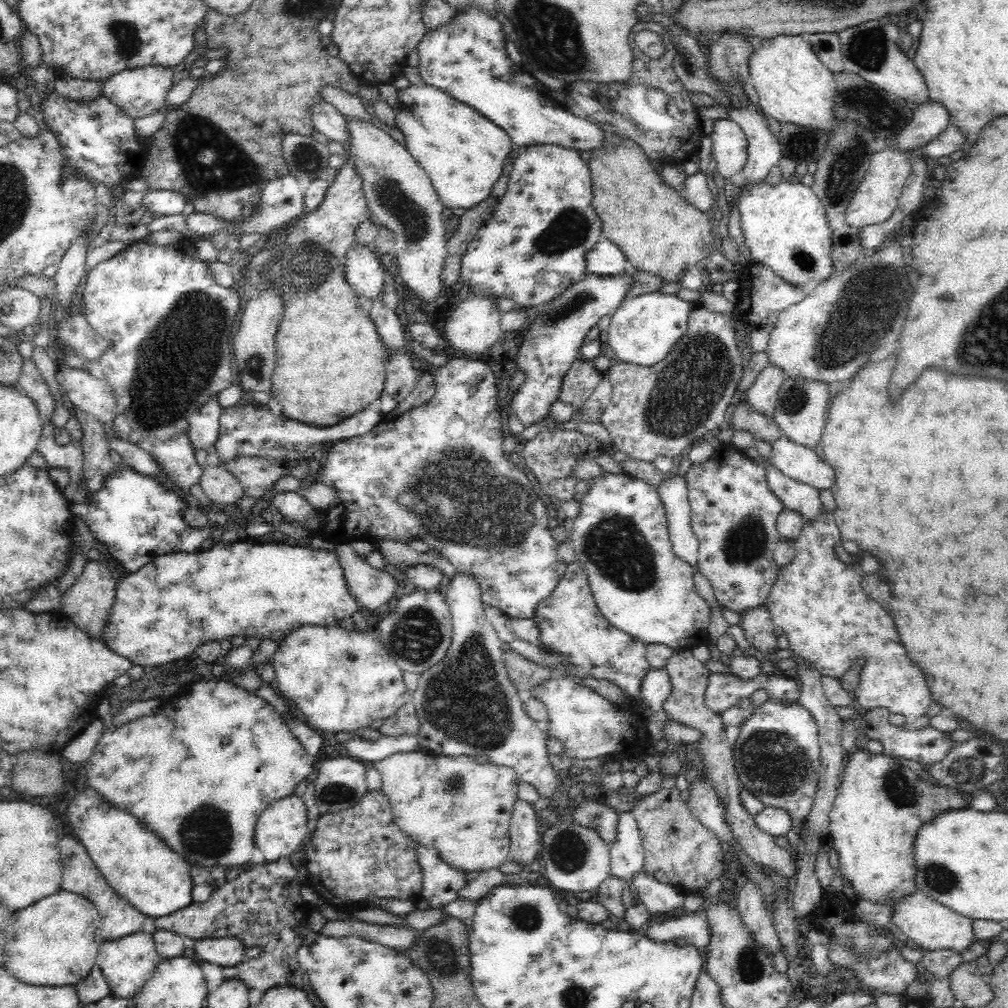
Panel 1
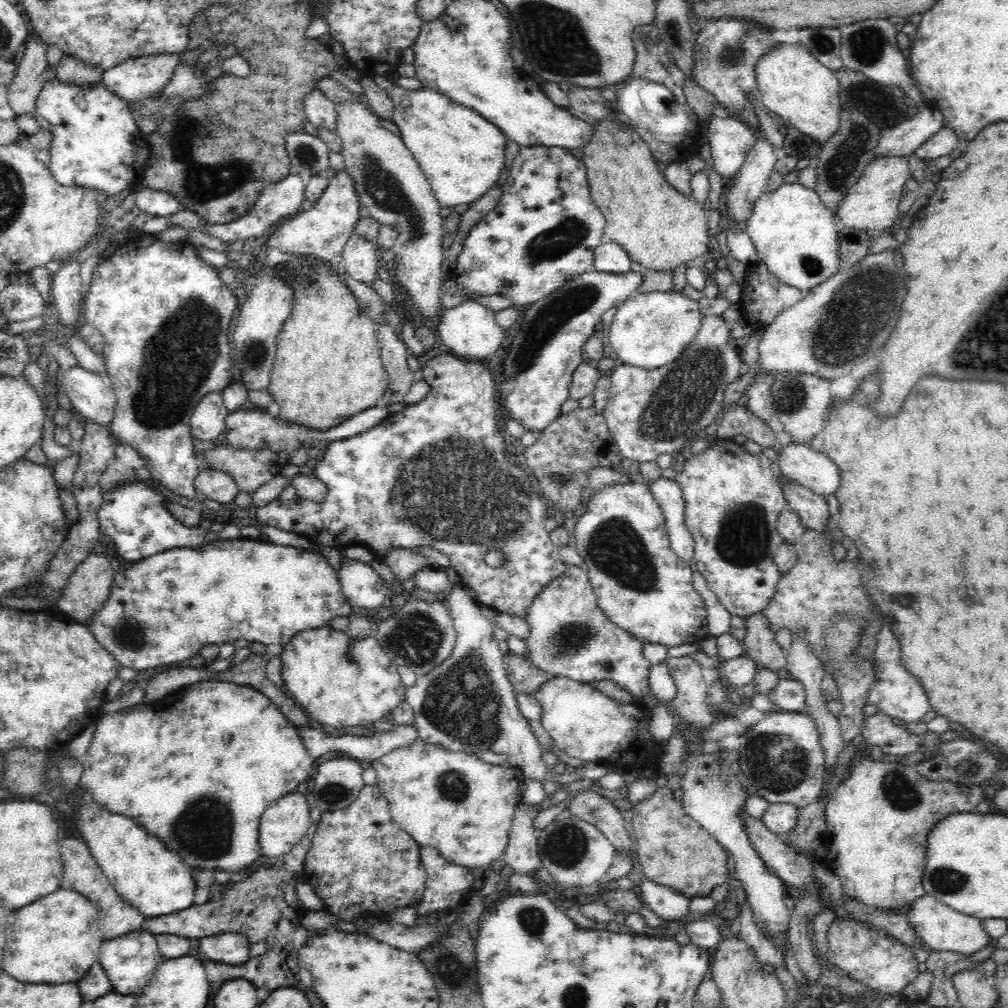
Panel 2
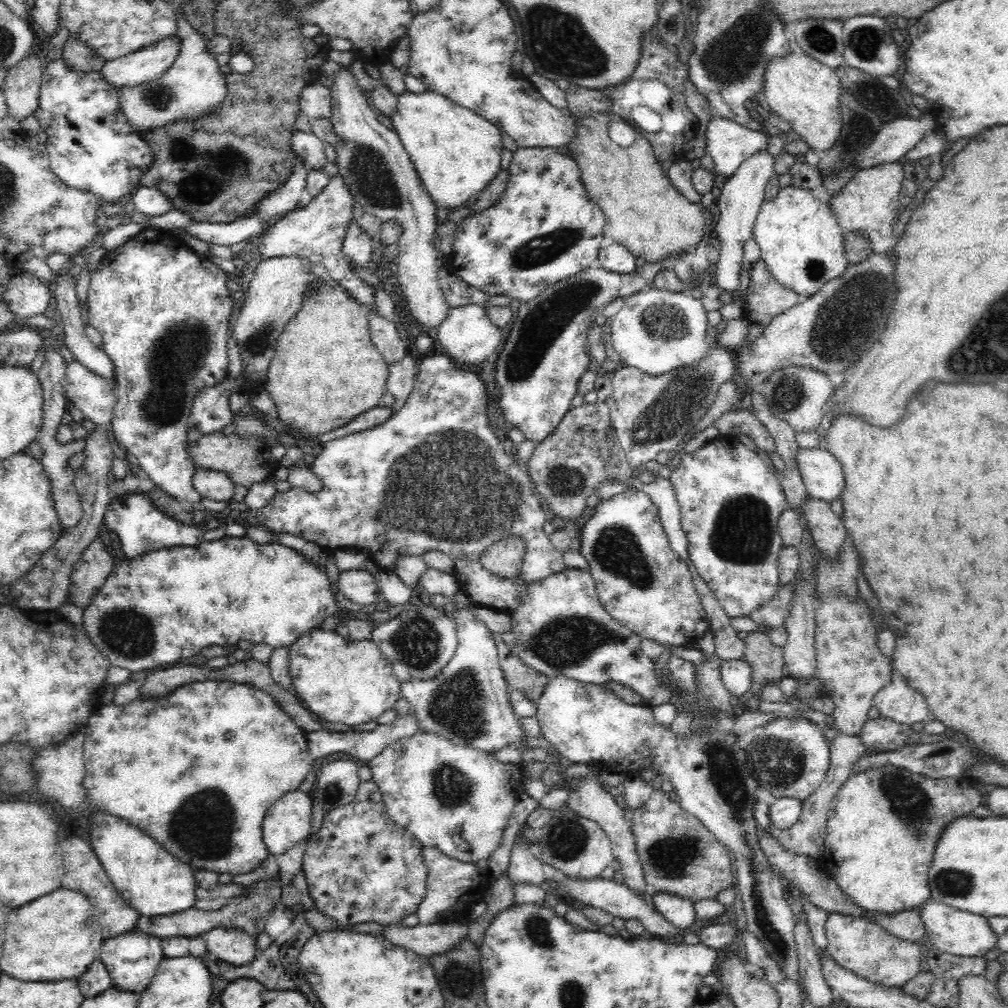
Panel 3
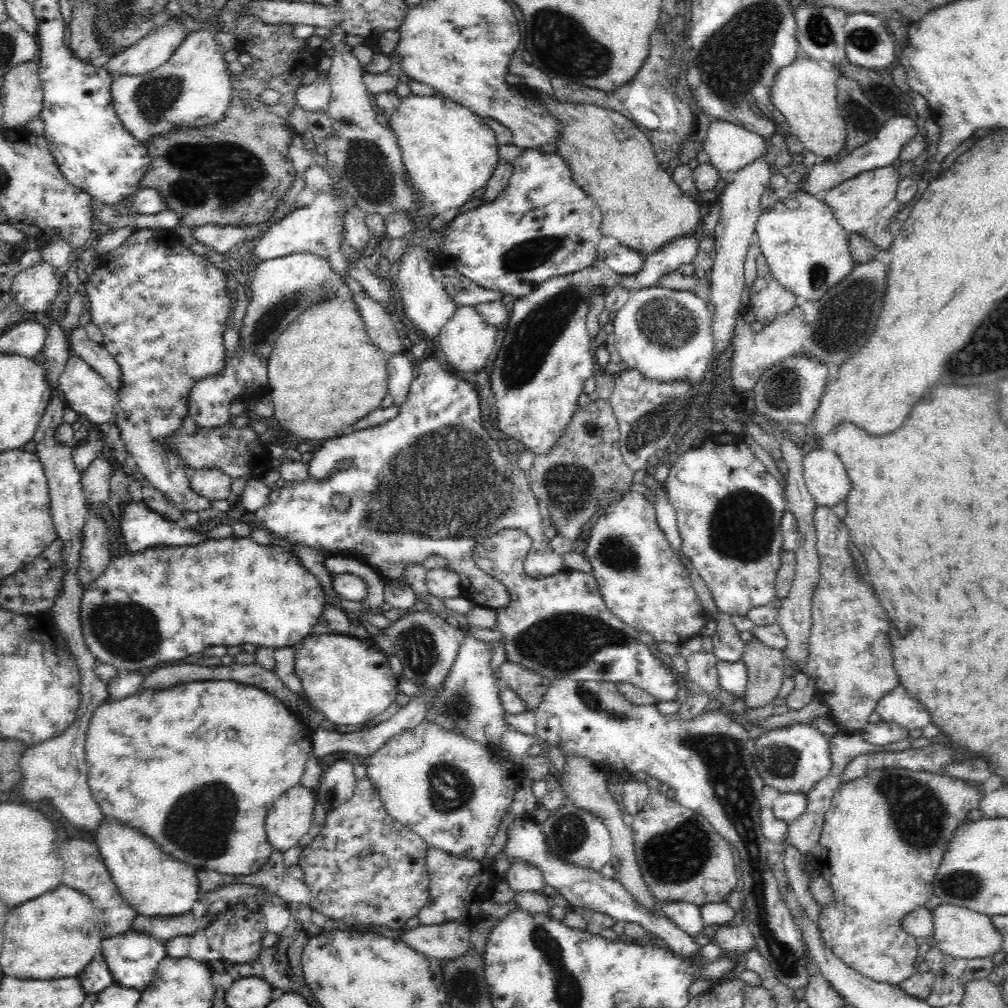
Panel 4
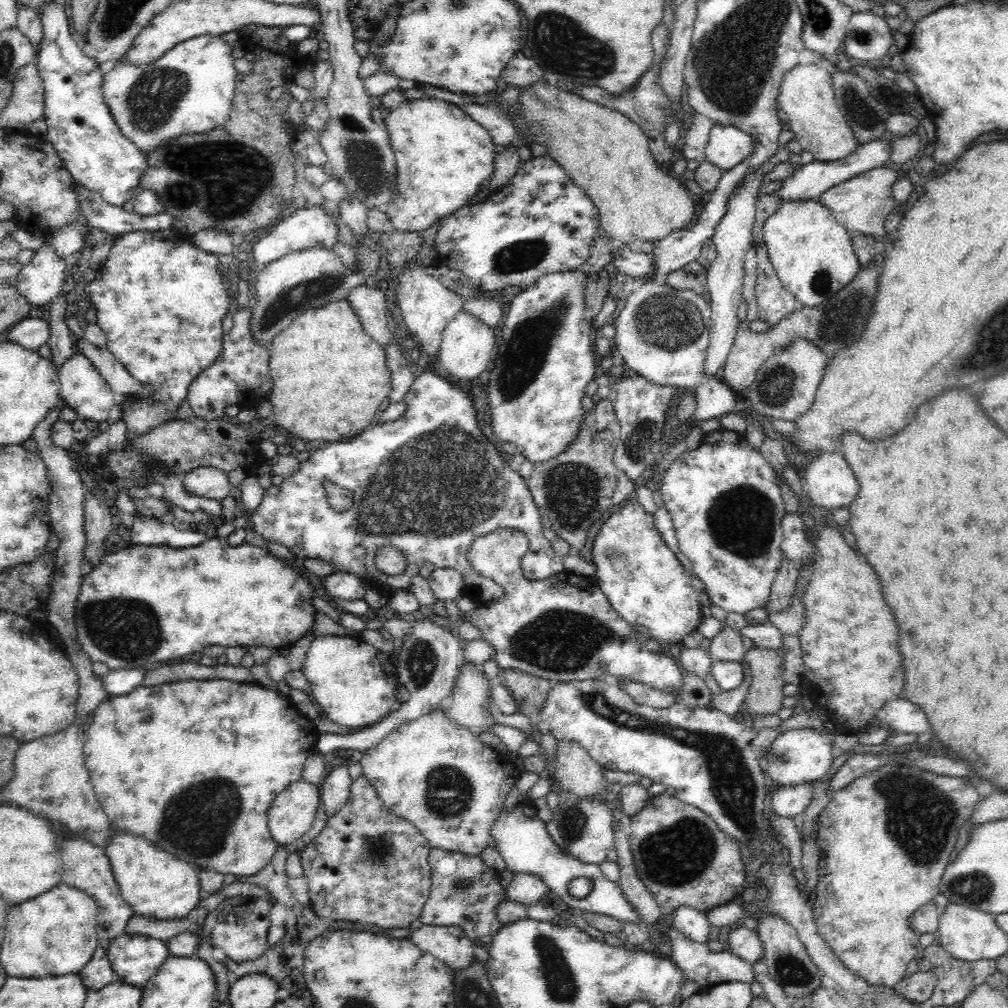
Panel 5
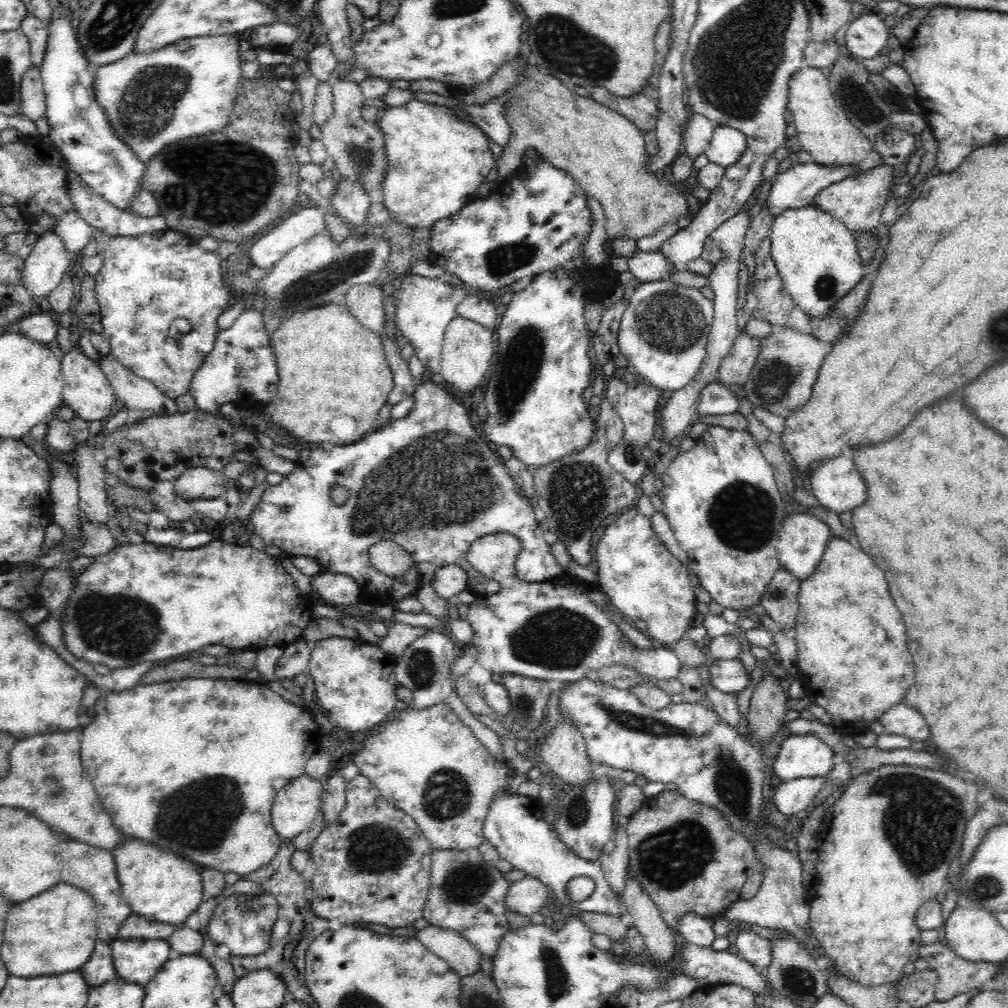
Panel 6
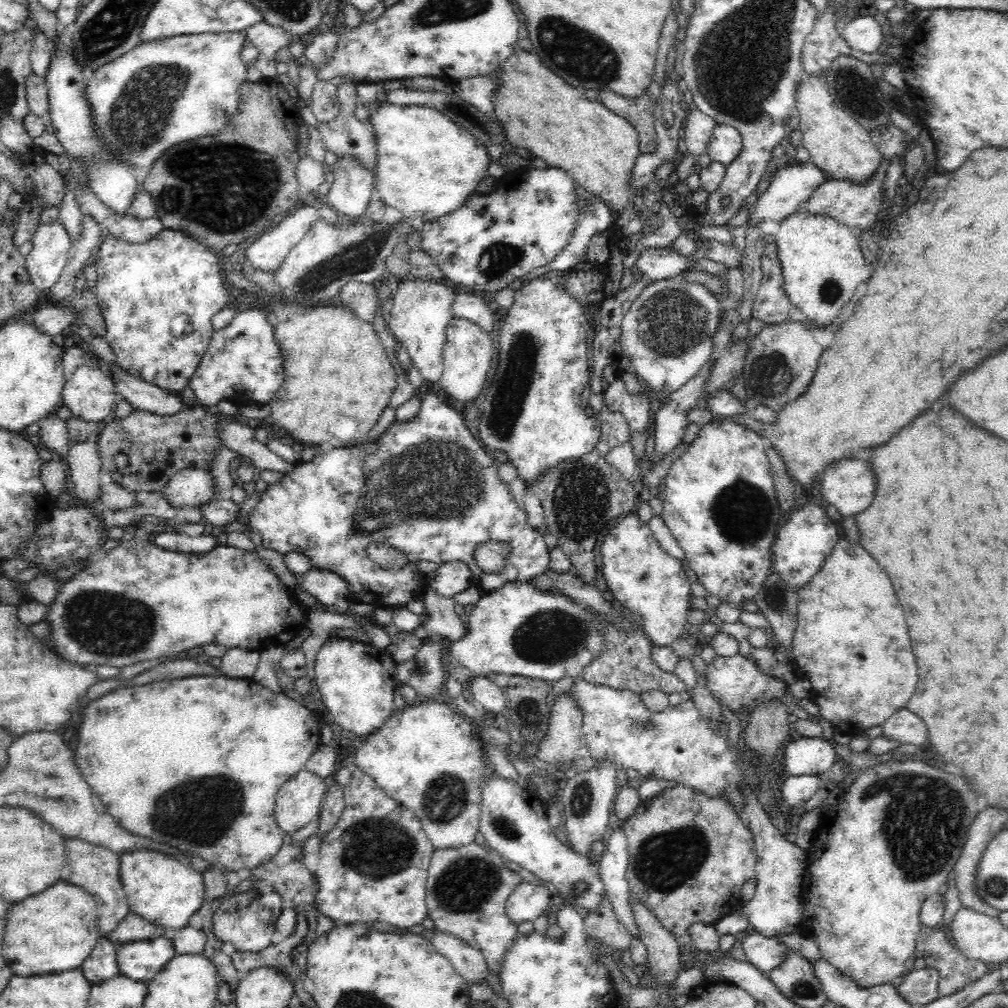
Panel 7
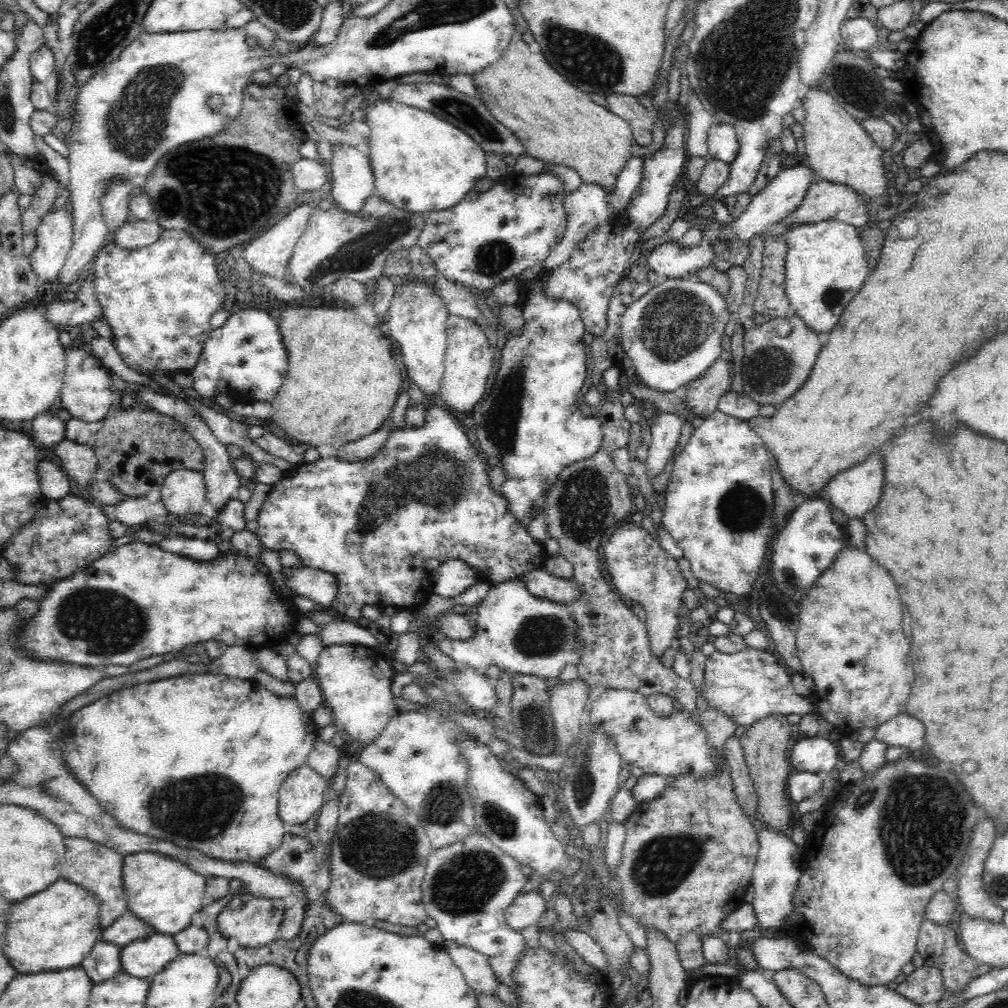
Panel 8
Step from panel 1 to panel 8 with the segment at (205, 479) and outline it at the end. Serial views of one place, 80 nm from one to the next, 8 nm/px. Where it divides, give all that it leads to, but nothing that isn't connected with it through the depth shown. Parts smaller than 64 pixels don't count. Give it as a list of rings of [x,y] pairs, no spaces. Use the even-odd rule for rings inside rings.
[[[198,470],[171,472],[161,485],[161,501],[166,510],[178,518],[198,514],[207,502],[207,488]]]

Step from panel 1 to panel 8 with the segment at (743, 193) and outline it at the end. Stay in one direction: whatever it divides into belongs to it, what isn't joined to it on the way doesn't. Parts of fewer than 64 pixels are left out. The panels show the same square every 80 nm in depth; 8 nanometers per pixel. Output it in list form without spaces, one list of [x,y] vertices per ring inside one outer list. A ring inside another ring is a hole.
[[[818,220],[806,224],[792,224],[779,235],[786,243],[784,256],[785,293],[789,306],[814,333],[828,332],[842,316],[846,304],[858,294],[864,280],[868,278],[868,267],[863,242],[857,227],[837,220]]]

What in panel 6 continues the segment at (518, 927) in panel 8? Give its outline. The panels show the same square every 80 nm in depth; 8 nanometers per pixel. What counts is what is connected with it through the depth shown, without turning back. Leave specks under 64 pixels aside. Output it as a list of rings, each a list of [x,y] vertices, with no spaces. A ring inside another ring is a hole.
[[[526,875],[522,880],[509,884],[505,898],[505,906],[511,908],[514,912],[518,912],[518,914],[531,916],[540,910],[546,910],[547,903],[550,900],[552,900],[552,897],[549,888],[544,886],[544,883],[538,878]]]

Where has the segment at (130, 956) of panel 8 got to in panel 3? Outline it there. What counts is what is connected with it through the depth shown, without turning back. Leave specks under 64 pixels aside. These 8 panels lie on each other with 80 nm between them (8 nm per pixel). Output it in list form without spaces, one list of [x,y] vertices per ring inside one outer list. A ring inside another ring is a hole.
[[[146,935],[148,952],[146,956],[138,960],[124,960],[118,954],[118,938],[106,939],[101,946],[100,960],[110,975],[113,987],[119,991],[140,994],[150,984],[156,974],[156,968],[160,960],[164,958],[161,939],[152,935]]]

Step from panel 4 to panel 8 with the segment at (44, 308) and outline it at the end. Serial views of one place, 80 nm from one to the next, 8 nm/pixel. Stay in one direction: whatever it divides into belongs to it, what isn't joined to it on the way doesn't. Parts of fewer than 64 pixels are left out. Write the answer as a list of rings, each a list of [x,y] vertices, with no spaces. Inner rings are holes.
[[[66,209],[49,212],[34,233],[36,248],[29,254],[28,263],[38,284],[56,282],[72,246],[73,218]]]

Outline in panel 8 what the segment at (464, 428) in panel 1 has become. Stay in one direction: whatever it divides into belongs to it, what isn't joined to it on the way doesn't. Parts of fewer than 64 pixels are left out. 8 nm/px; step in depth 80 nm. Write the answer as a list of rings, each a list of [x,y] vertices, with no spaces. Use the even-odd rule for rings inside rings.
[[[425,401],[424,424],[414,428],[394,428],[388,434],[384,446],[374,454],[372,458],[360,461],[344,461],[338,456],[318,458],[315,462],[300,463],[292,466],[289,471],[284,472],[283,477],[271,485],[271,489],[259,508],[256,521],[258,523],[257,537],[261,544],[270,550],[290,551],[299,556],[304,567],[329,572],[335,576],[338,583],[338,594],[336,595],[335,607],[344,616],[360,620],[360,610],[364,605],[377,605],[380,608],[412,608],[422,606],[432,596],[432,592],[426,587],[428,575],[425,574],[424,562],[430,559],[440,561],[440,564],[447,560],[463,560],[476,573],[479,581],[486,582],[490,586],[523,578],[533,570],[543,568],[548,558],[542,542],[529,535],[526,526],[521,524],[517,516],[509,509],[507,500],[490,486],[489,470],[487,470],[487,458],[480,448],[474,447],[462,427],[458,424],[456,417],[449,408],[440,405],[430,405]]]

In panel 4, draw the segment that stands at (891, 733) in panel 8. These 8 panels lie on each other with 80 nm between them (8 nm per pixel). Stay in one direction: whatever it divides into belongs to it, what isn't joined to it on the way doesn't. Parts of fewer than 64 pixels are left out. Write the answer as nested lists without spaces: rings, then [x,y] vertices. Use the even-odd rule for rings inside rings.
[[[901,685],[894,686],[875,706],[881,720],[900,724],[906,730],[923,728],[930,724],[930,712]]]

